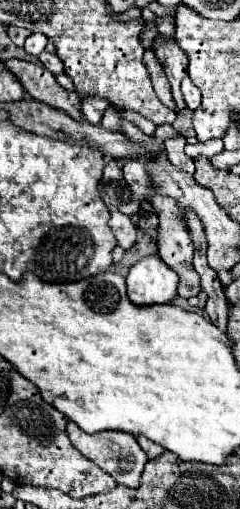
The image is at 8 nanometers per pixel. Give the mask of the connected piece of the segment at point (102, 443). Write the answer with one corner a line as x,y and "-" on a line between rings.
73,421
67,423
67,433
69,433
69,439
71,439
73,447
79,449
87,459
91,459
103,471
107,471
117,483
127,485
127,487
139,487
141,473
143,473
143,467
147,463
147,455
139,447
139,443
133,435
121,433
121,431
101,431
101,433
89,435
89,433
81,431

